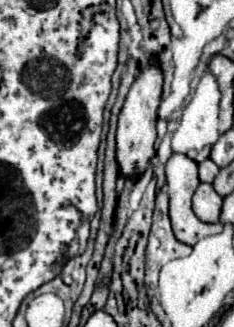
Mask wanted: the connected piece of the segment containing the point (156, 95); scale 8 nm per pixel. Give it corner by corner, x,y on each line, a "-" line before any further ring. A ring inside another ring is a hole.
148,60
148,66
136,76
134,84
130,86
130,92
126,96
126,102
122,106
122,112
118,116
118,134
116,134
116,158
120,164
120,174
132,180
138,180
142,172
148,168
150,156
154,156
156,148
156,110
160,106
162,96
162,70

